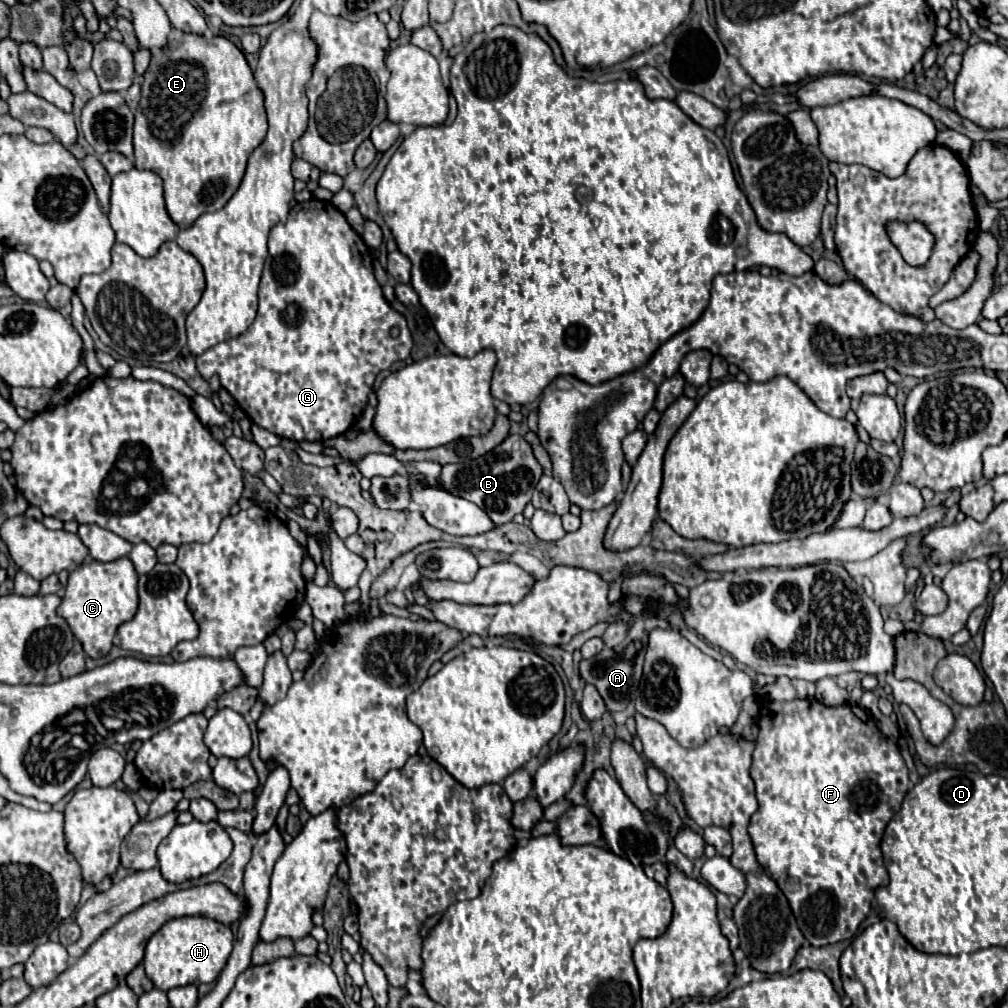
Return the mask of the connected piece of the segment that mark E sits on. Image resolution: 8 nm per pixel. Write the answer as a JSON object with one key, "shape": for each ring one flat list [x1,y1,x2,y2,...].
{"shape":[[176,34,168,42,166,48,152,52,152,60,150,60,150,66,148,66,148,70,144,74,144,82,142,82,142,100,140,100,140,106,136,110,134,156,136,156,136,168,152,170,152,172,156,172,164,180,166,210,168,210,170,218,174,220,174,224,178,228,190,228,200,214,204,214,204,212,216,212,216,210,220,210,232,198,232,194,238,190,238,186,242,182,242,176,246,172,248,156,264,140,266,128,268,128,268,124,266,124,266,114,264,114,264,96,262,96,260,88,256,86,256,80,252,76,252,70,250,70,250,66,246,62,244,54,230,40,226,40,222,36,208,38,208,36,196,36,196,34]]}

